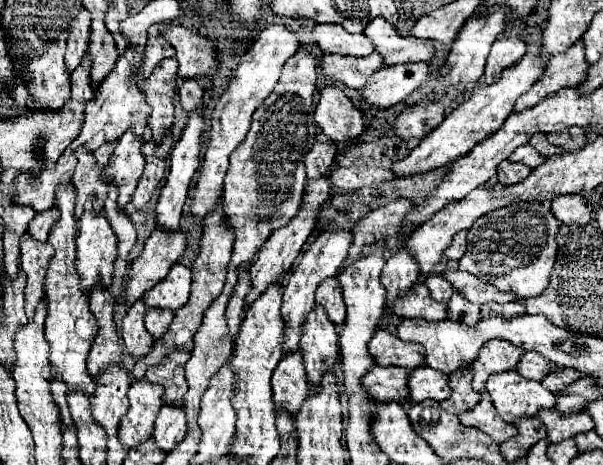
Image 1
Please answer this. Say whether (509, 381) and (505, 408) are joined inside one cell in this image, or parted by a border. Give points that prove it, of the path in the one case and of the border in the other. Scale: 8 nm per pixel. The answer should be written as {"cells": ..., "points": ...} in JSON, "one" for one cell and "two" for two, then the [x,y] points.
{"cells":"one","points":[[500,385]]}

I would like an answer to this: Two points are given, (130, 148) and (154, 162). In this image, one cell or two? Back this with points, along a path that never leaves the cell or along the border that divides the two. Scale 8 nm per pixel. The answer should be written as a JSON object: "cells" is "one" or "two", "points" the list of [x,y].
{"cells":"two","points":[[130,205],[133,193],[137,188],[137,183],[145,167],[144,156],[141,152],[144,142]]}

